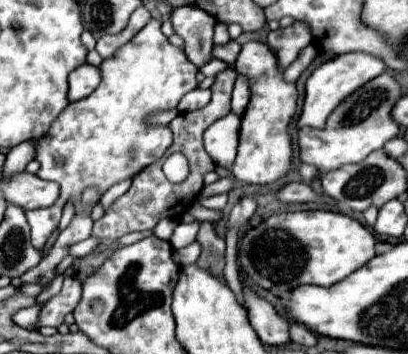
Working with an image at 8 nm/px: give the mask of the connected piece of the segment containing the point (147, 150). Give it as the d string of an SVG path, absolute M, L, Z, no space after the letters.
M151 19L115 57L101 63L101 83L85 99L69 103L49 133L37 141L37 161L41 169L37 177L55 181L61 187L55 205L35 211L25 211L31 225L31 243L43 249L49 235L59 227L59 219L67 201L75 205L75 213L85 213L81 193L87 187L105 193L111 185L135 177L147 165L159 161L173 141L167 125L147 125L147 115L175 109L179 99L197 87L197 67L185 53L169 43L161 33L161 21Z

